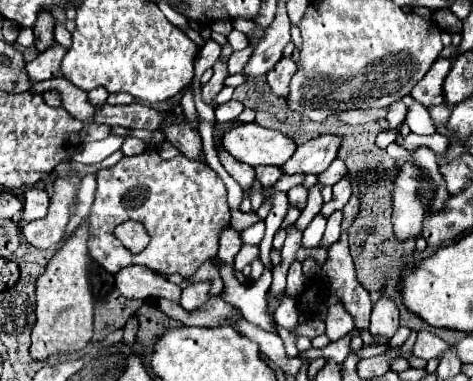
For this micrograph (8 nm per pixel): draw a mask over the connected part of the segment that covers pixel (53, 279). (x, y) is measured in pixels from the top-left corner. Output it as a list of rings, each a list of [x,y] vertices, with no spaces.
[[[82,223],[54,253],[46,273],[36,281],[36,325],[32,329],[30,353],[34,359],[46,359],[56,353],[74,353],[92,339],[94,295],[90,287],[90,229]]]

